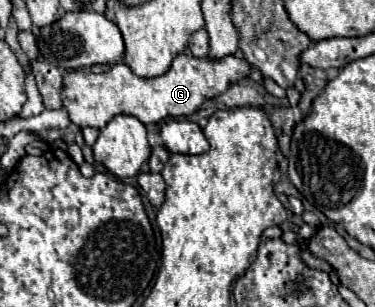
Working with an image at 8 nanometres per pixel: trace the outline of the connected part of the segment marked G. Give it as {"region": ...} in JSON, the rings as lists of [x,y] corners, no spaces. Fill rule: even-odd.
{"region":[[[176,55],[170,69],[154,79],[144,79],[132,73],[132,69],[126,63],[114,65],[108,73],[84,73],[84,71],[72,71],[64,77],[64,91],[62,101],[68,109],[70,121],[84,127],[96,127],[102,129],[108,125],[108,121],[114,115],[134,115],[144,125],[158,123],[166,117],[180,117],[180,115],[192,115],[200,109],[200,105],[206,99],[212,99],[220,93],[224,93],[230,85],[238,83],[240,79],[248,77],[252,71],[252,65],[238,57],[238,55],[226,55],[222,59],[198,59],[192,55]]]}

